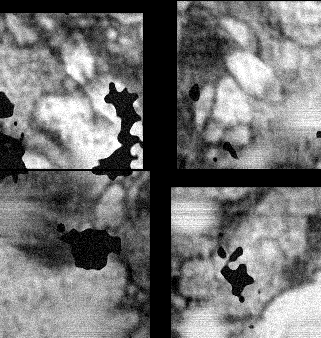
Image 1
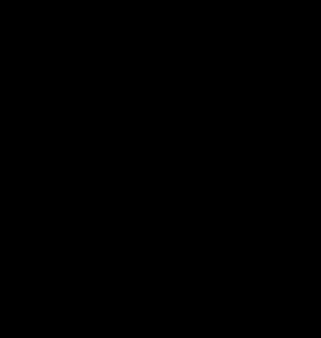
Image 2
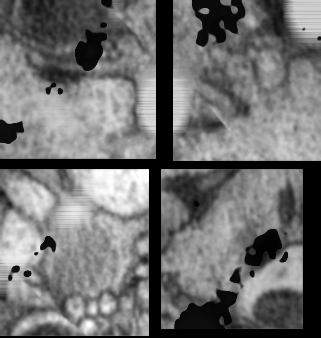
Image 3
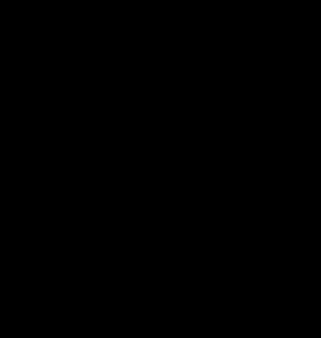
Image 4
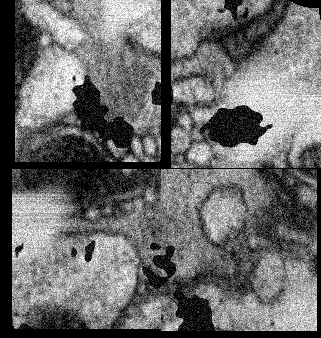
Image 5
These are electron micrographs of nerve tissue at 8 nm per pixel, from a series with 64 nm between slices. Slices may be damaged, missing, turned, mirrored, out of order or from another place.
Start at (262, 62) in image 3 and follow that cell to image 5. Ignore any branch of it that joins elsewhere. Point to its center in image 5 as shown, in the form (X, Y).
(267, 278)

